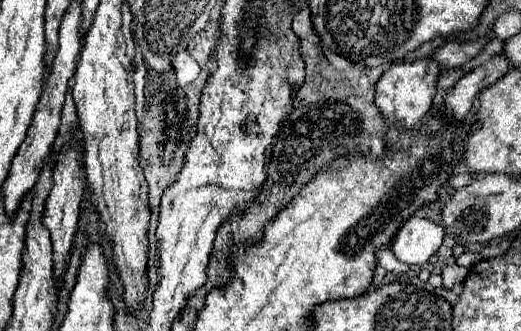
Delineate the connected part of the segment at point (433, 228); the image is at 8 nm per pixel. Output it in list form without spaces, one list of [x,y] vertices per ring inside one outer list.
[[[409,218],[397,230],[389,248],[397,256],[397,260],[409,266],[425,264],[443,244],[445,228],[425,218]]]

